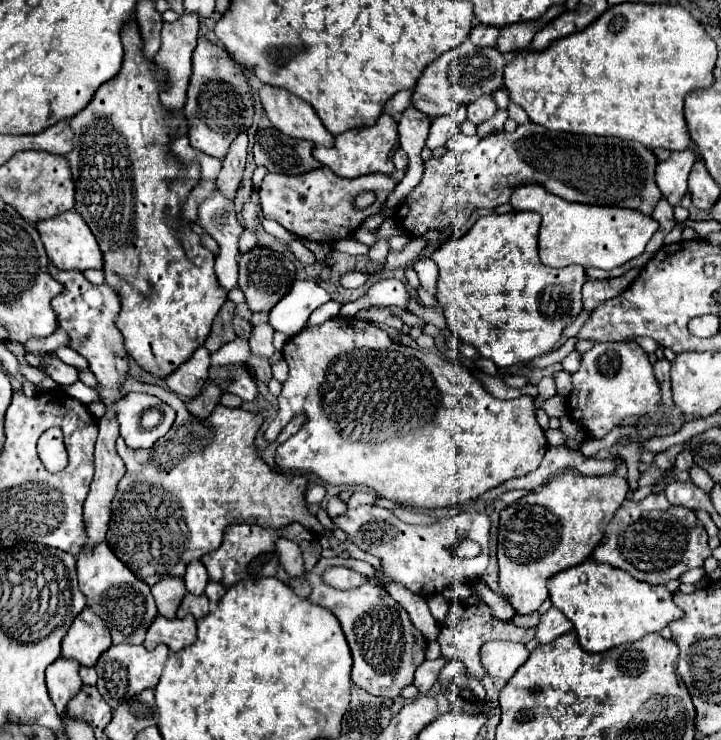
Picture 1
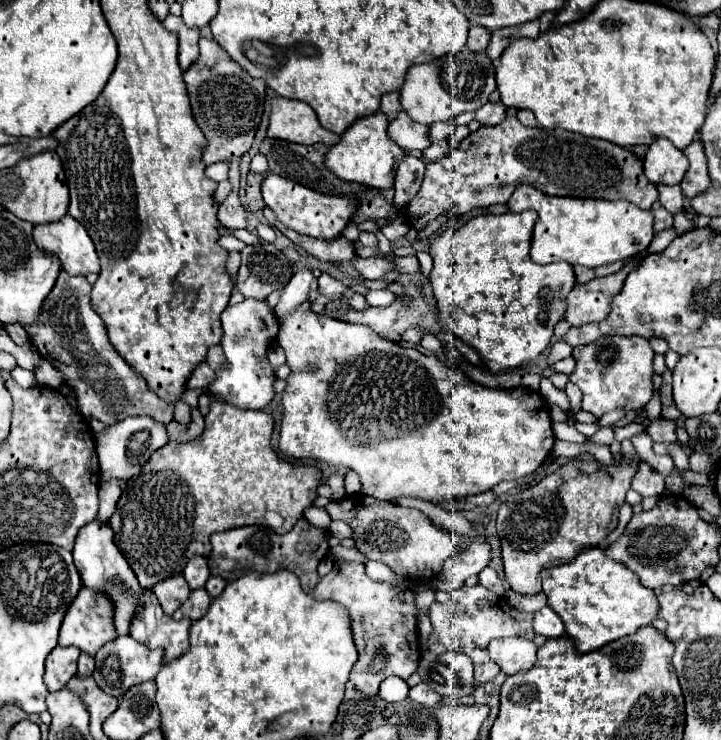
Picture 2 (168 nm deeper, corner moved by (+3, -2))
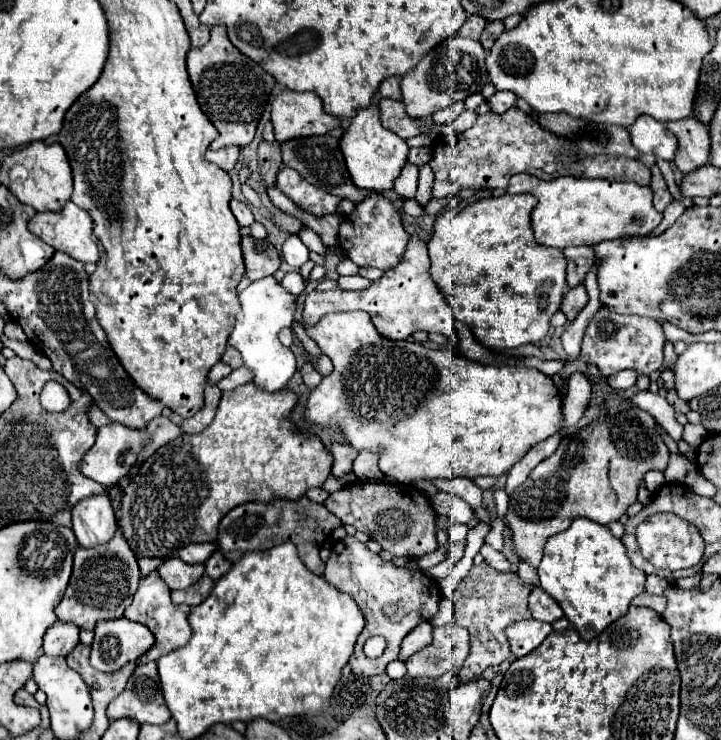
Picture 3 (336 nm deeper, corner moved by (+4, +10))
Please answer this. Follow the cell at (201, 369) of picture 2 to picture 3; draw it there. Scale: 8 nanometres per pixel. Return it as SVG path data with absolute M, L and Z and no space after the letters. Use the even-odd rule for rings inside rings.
M218 362L218 364L214 364L214 366L210 368L210 372L208 372L208 380L210 380L212 384L216 384L220 378L228 376L230 372L232 372L232 368L230 368L228 364L224 364L224 362Z

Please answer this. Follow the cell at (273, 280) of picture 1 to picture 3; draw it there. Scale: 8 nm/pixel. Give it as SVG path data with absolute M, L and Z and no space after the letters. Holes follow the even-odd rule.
M242 236L242 254L246 276L250 280L272 276L282 262L278 250L268 240L256 240L252 236Z

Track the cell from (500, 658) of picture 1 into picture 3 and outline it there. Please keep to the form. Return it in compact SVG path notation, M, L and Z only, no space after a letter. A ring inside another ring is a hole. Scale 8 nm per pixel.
M522 620L516 624L510 624L504 634L506 640L510 644L510 652L516 658L522 658L526 654L530 654L534 648L538 648L538 644L552 632L552 626L548 622L540 622L540 620Z

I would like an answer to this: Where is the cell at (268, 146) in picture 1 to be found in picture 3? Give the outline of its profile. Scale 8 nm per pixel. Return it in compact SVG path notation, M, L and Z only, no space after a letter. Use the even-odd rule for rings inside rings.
M336 128L332 130L330 134L324 134L324 136L306 136L306 138L294 138L294 140L288 140L288 142L282 142L280 144L280 150L282 150L282 162L284 166L288 168L294 168L296 172L300 172L310 184L330 192L330 194L336 194L336 196L342 196L342 198L348 198L350 202L358 204L362 202L370 192L366 190L360 190L348 170L346 170L346 164L344 164L344 156L338 148L338 142L340 142L340 136L342 136L342 128Z

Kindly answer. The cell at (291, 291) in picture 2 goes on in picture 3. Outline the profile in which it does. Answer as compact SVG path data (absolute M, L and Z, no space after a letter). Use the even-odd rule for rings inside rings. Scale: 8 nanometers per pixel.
M290 236L282 246L284 260L294 268L300 268L302 264L306 264L310 260L308 254L310 254L310 250L302 244L302 240L298 236Z

